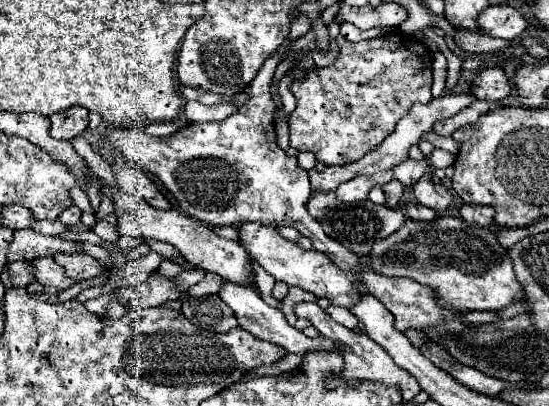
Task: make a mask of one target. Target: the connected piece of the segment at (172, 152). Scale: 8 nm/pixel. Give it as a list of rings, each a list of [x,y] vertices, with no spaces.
[[[285,55],[269,57],[247,89],[253,97],[243,107],[239,107],[237,113],[229,115],[227,119],[223,119],[219,123],[189,123],[189,125],[185,125],[185,129],[179,129],[177,133],[173,133],[169,137],[151,137],[139,129],[105,129],[105,133],[103,133],[105,141],[111,147],[119,149],[125,157],[133,159],[139,167],[143,167],[151,175],[155,175],[163,183],[165,191],[177,201],[179,209],[185,215],[199,219],[203,223],[209,223],[209,225],[217,225],[217,227],[239,225],[239,223],[247,223],[247,221],[259,221],[259,223],[271,225],[271,227],[289,225],[289,227],[295,227],[301,235],[309,237],[313,241],[313,247],[317,251],[323,251],[325,255],[329,255],[341,269],[357,269],[359,257],[355,253],[351,253],[349,249],[345,249],[341,243],[329,239],[323,233],[321,225],[313,217],[309,217],[309,213],[305,209],[309,195],[311,195],[309,175],[305,169],[299,167],[297,157],[289,157],[275,141],[273,113],[277,107],[269,95],[269,85],[275,75],[275,67],[283,59],[285,59]]]

